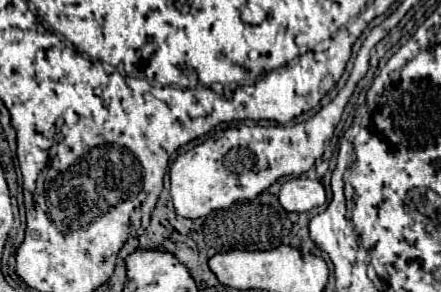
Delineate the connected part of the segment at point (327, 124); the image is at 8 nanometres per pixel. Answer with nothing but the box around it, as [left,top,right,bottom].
[170,26,386,218]

